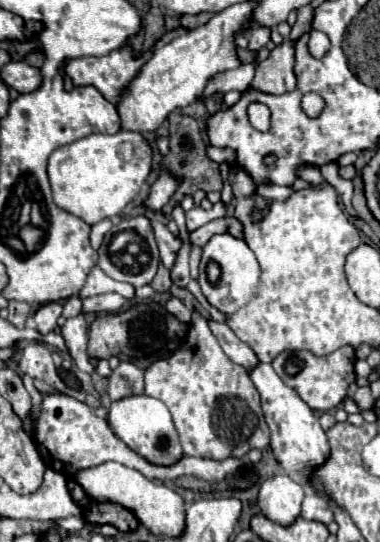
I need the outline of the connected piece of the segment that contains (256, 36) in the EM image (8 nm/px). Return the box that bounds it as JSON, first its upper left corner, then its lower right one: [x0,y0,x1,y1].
[245,26,269,52]

